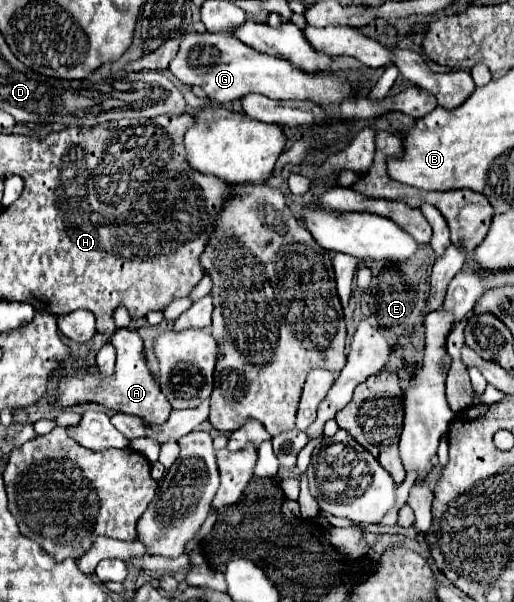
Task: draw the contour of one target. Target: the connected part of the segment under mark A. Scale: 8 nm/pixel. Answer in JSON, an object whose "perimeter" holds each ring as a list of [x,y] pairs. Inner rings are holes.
{"perimeter":[[[118,328],[112,336],[112,344],[116,348],[114,380],[88,380],[86,372],[76,372],[76,380],[74,380],[74,376],[70,376],[60,382],[58,406],[72,406],[78,402],[98,402],[110,410],[118,410],[124,414],[136,414],[146,424],[164,422],[168,418],[168,414],[172,412],[172,406],[168,404],[166,396],[160,392],[158,380],[150,374],[150,370],[144,364],[142,338],[138,336],[136,330]]]}

